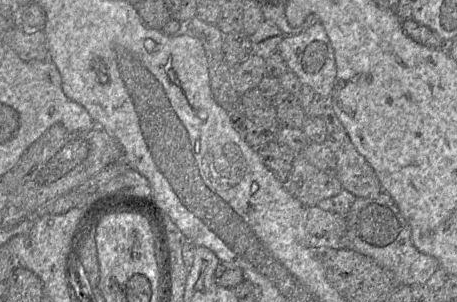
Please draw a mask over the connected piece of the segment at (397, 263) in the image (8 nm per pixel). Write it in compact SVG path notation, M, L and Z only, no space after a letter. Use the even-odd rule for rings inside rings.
M381 191L376 196L356 197L345 215L347 233L345 248L373 259L395 281L397 286L425 284L439 268L432 256L420 252L411 240L411 228L389 194Z

